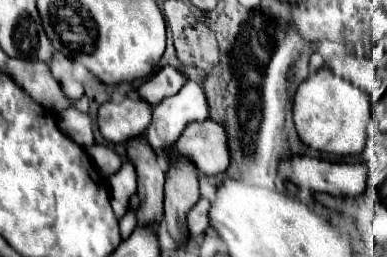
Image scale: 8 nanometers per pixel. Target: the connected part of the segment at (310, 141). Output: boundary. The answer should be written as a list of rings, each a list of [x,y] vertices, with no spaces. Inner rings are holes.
[[[327,67],[305,79],[293,101],[293,123],[299,139],[315,149],[329,155],[359,155],[365,149],[365,129],[371,119],[369,95],[349,81],[333,75]]]

